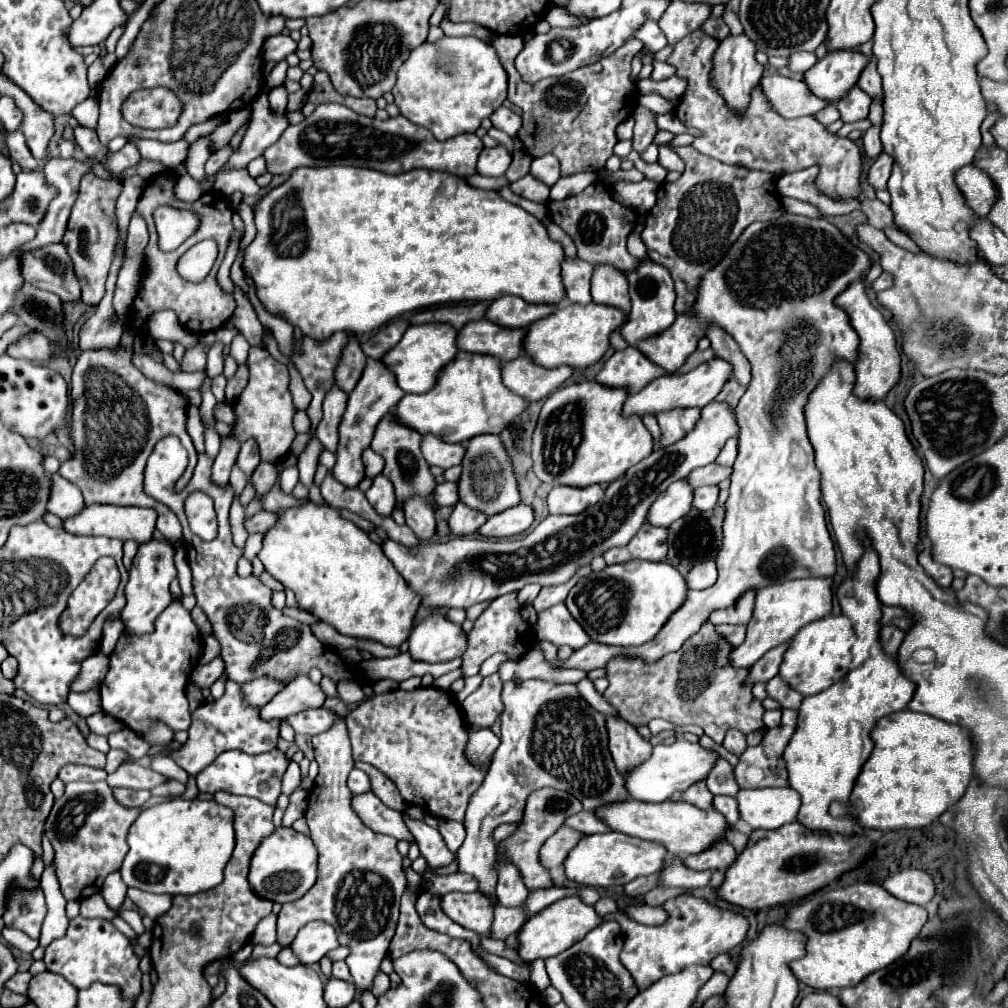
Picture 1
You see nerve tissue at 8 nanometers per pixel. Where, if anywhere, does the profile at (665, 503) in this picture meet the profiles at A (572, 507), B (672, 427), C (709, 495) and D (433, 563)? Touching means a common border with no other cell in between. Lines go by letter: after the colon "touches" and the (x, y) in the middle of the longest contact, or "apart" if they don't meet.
A: apart
B: apart
C: touches (692, 498)
D: touches (658, 496)

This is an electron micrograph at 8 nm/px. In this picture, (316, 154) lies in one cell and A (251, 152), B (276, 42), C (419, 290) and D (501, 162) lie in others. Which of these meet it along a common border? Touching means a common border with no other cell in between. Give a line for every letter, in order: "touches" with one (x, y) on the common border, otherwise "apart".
A: touches (275, 141)
B: apart
C: touches (380, 171)
D: touches (477, 160)

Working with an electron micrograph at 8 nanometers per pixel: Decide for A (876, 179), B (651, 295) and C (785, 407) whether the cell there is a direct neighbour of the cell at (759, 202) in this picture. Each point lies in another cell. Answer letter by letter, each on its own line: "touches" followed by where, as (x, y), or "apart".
A: apart
B: touches (670, 275)
C: touches (720, 260)

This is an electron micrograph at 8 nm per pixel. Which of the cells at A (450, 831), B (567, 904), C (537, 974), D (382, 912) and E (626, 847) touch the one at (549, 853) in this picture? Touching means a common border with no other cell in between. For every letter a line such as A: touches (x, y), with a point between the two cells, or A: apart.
A: apart
B: apart
C: apart
D: apart
E: touches (571, 849)

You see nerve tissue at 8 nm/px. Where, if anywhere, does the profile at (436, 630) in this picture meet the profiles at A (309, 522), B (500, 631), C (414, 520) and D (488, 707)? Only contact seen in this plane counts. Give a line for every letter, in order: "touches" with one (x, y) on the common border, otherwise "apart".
A: touches (409, 635)
B: touches (467, 645)
C: apart
D: apart

